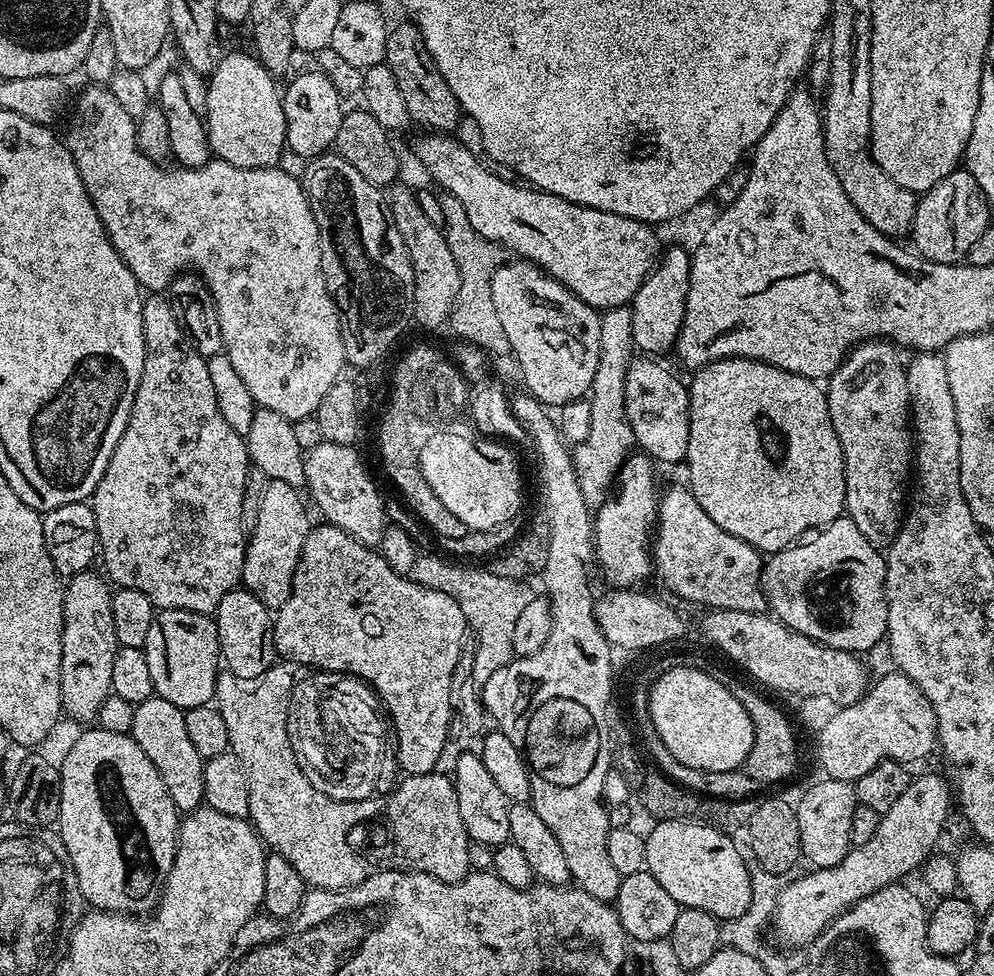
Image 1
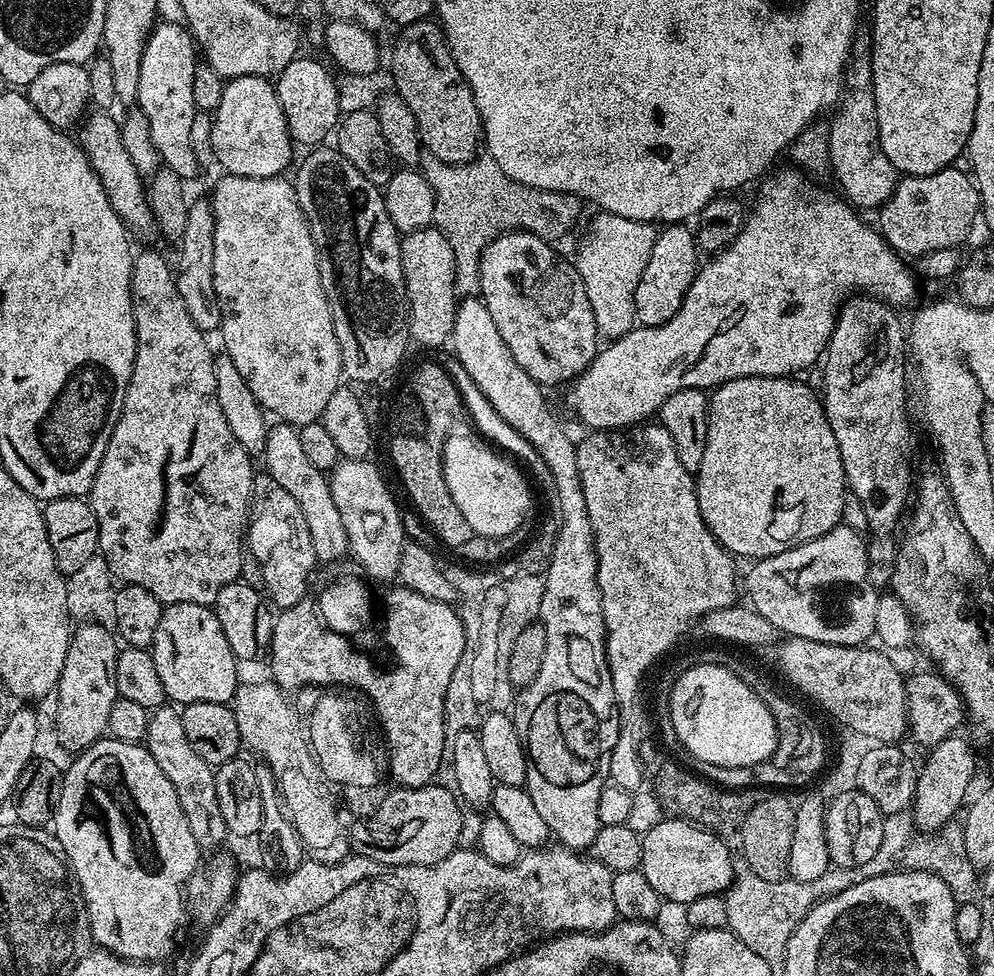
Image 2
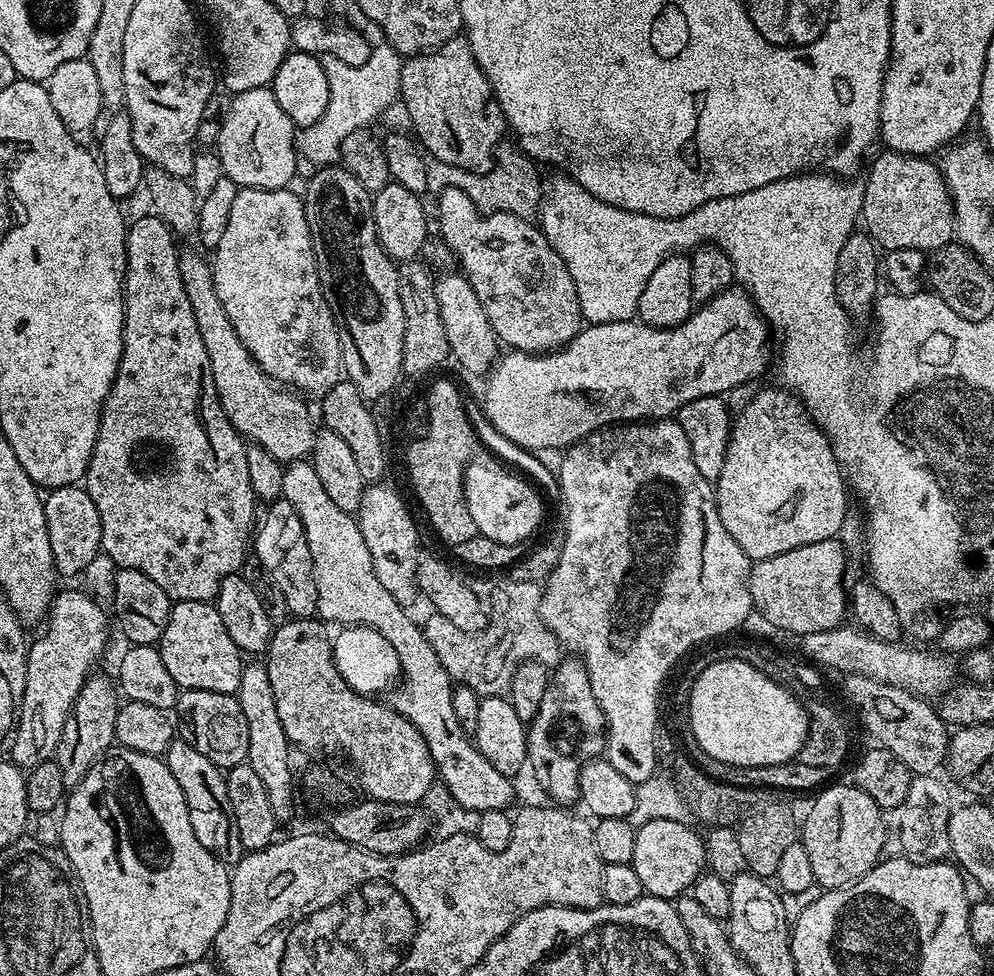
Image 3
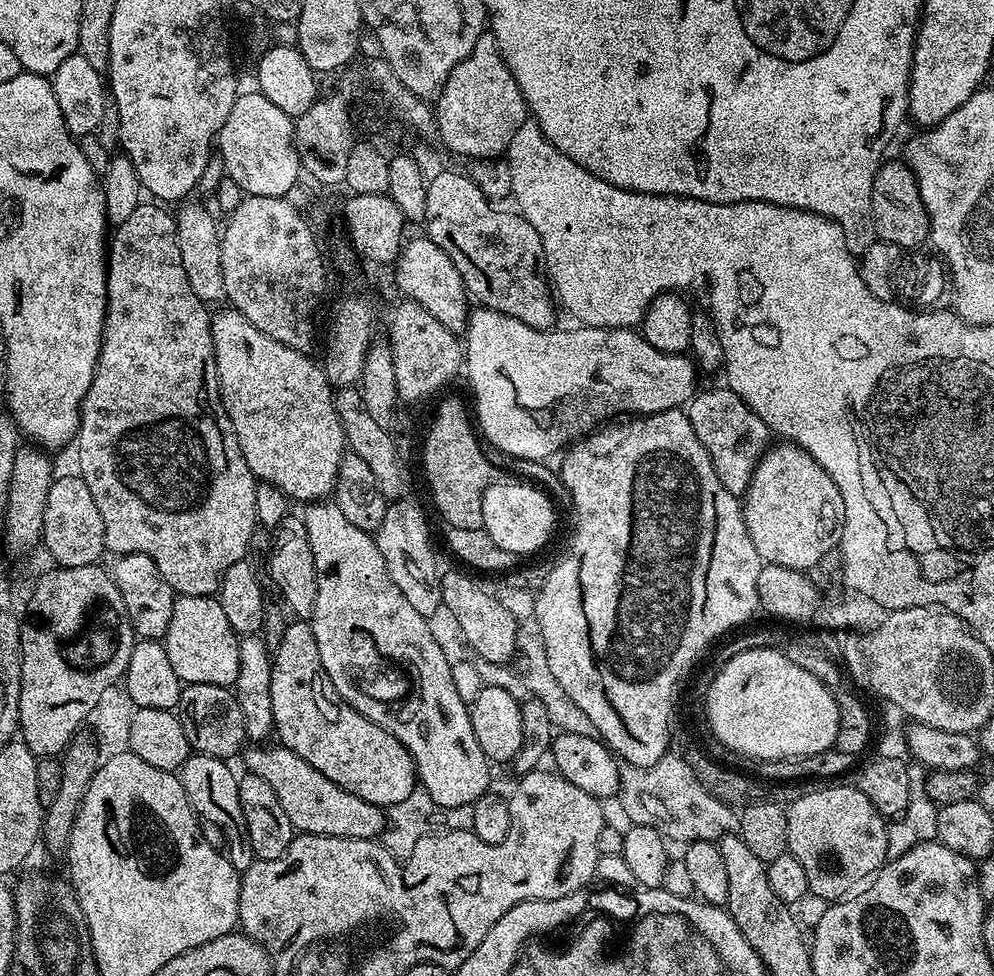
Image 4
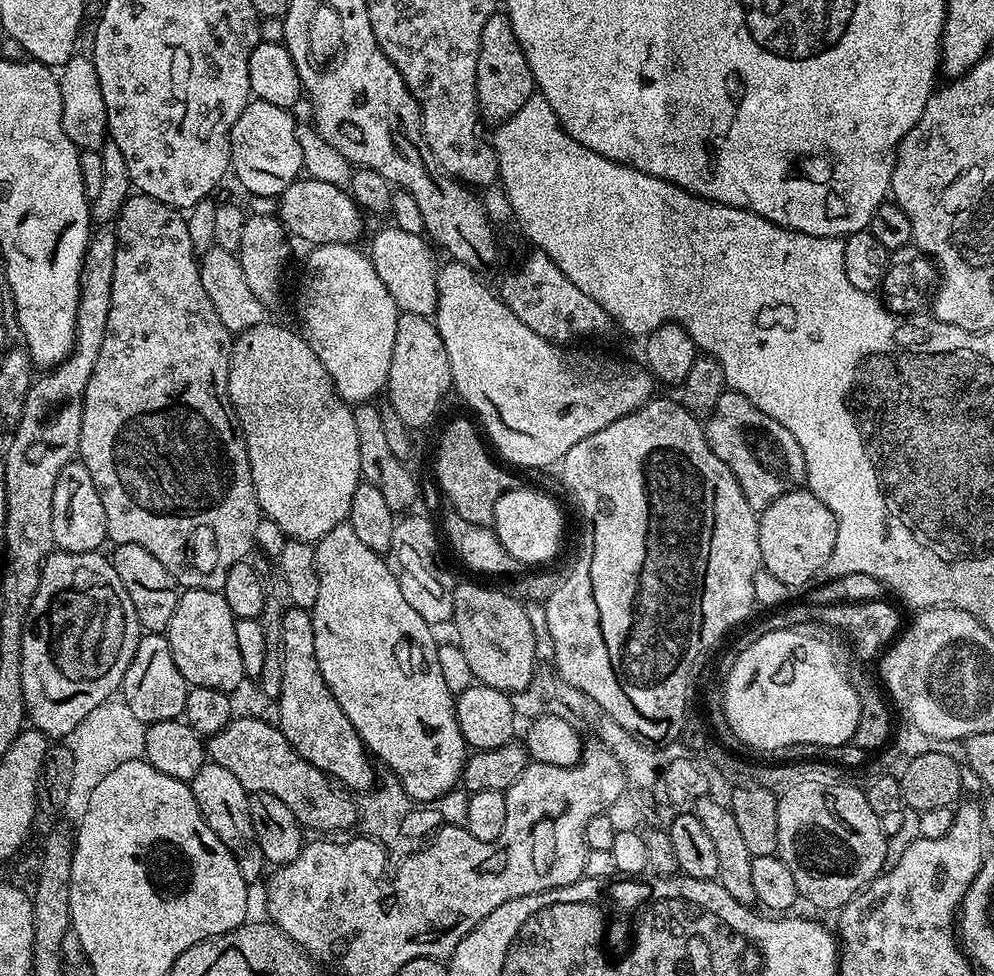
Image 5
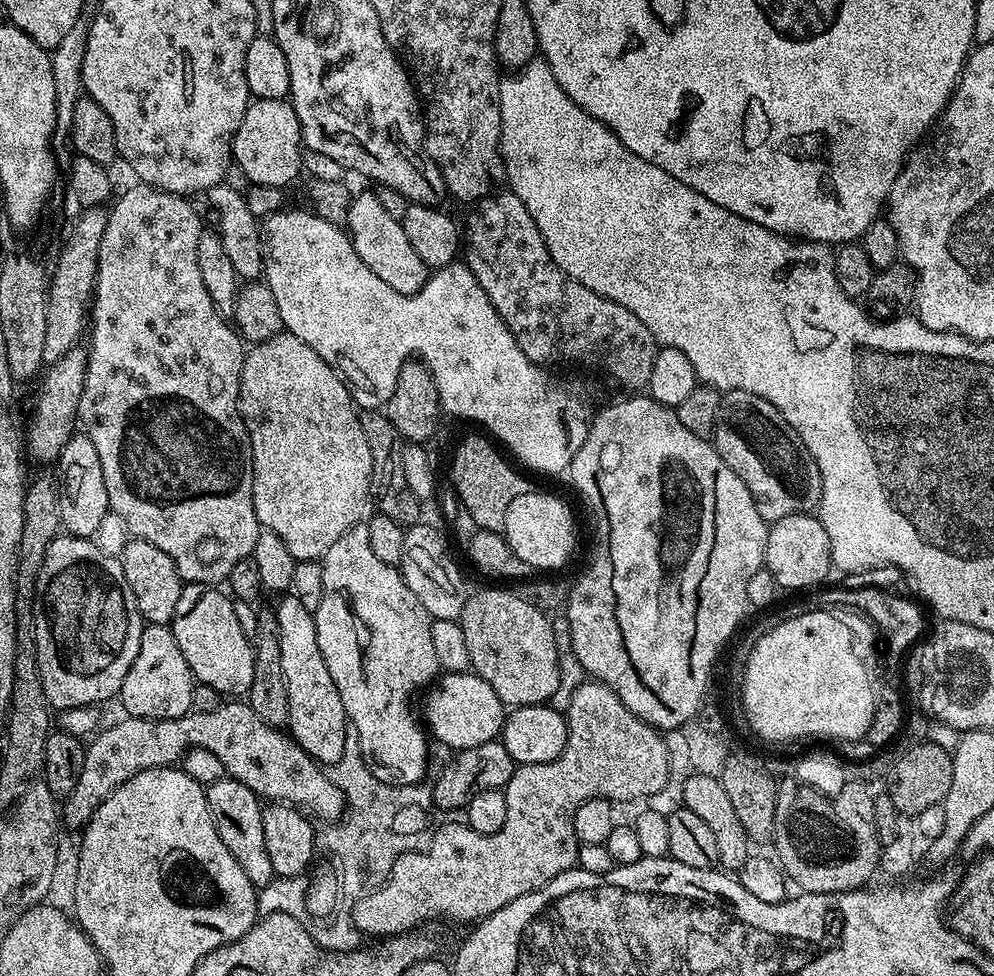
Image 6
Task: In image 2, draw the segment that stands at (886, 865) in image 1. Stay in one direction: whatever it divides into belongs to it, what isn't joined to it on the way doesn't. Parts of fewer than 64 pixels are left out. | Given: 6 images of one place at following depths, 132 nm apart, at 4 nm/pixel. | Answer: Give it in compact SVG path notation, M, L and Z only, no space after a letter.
M960 734L947 736L942 742L931 745L924 764L919 765L916 777L916 799L910 815L916 827L923 833L933 833L954 820L956 811L966 804L964 795L972 784L972 775L976 772L976 756L972 748L960 737Z

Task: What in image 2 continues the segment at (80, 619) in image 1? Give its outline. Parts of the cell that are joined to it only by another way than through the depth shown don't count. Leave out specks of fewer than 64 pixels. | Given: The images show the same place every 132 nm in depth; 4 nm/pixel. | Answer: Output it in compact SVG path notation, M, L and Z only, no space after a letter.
M84 622L72 633L66 662L56 683L56 740L71 754L79 754L105 739L110 710L116 701L114 666L118 640L105 625Z

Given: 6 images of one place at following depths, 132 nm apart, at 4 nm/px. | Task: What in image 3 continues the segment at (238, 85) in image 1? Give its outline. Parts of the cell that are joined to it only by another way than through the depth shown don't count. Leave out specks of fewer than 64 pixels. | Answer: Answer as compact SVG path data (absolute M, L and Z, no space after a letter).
M271 87L246 90L231 97L226 118L220 122L218 142L214 149L219 156L224 175L228 176L240 188L288 188L292 175L296 172L298 153L294 143L294 125L286 118L286 110L278 106L278 98L274 98Z

